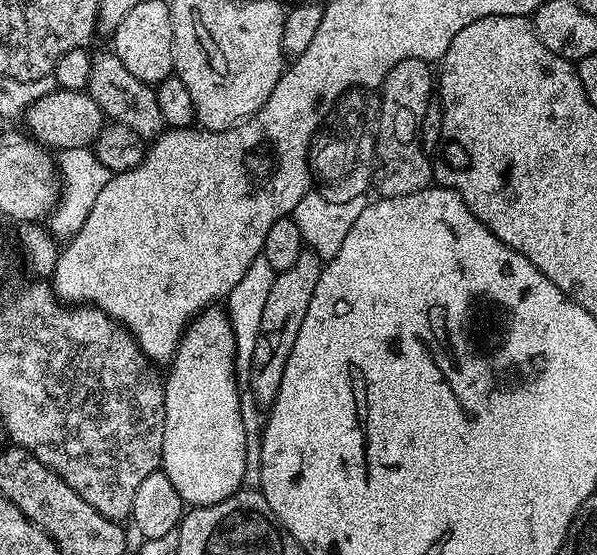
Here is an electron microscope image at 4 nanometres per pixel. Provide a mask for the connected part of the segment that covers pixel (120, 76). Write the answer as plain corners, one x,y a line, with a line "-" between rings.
113,50
98,53
95,51
91,55
90,61
92,68
88,74
85,91
90,93
96,106
100,106
103,117
115,124
129,126
131,130
136,130
136,134
140,134
142,140
147,142
152,142
157,136
161,136
166,128
166,123
164,114
160,114
160,105
156,103
154,88
140,82
140,78
134,77
124,67
124,62
120,62
120,58
116,58

